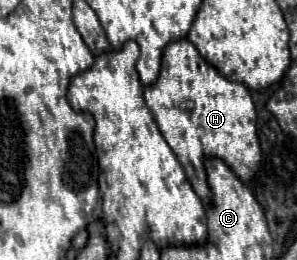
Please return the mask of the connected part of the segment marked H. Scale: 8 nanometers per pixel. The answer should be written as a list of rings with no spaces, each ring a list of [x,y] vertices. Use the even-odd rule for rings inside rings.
[[[188,38],[174,40],[166,46],[156,82],[144,86],[144,100],[204,206],[210,202],[204,158],[224,160],[244,182],[258,170],[262,150],[256,136],[256,110],[248,88],[224,78],[200,56]]]

